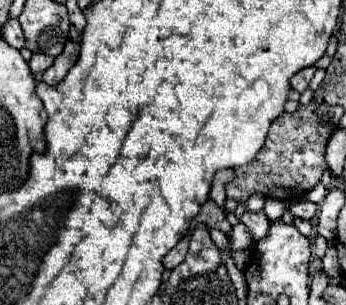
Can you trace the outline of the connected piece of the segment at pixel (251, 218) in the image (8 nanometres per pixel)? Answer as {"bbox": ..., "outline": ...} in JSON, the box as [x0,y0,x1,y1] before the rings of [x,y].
{"bbox":[240,211,270,247],"outline":[[[244,211],[244,215],[240,217],[240,221],[250,229],[252,233],[252,247],[258,239],[262,239],[268,229],[270,229],[270,219],[266,217],[264,211],[258,211],[258,213],[250,213],[250,211]]]}

